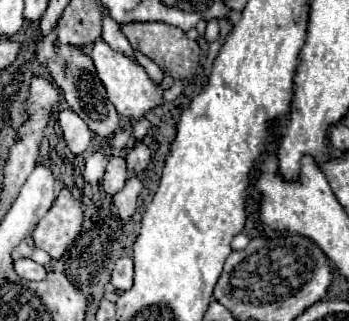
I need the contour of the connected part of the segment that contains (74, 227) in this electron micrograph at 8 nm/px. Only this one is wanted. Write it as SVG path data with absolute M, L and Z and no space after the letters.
M63 189L55 199L49 213L37 223L33 231L35 247L47 251L53 259L59 259L69 243L77 237L83 223L83 205L75 201L69 189Z

